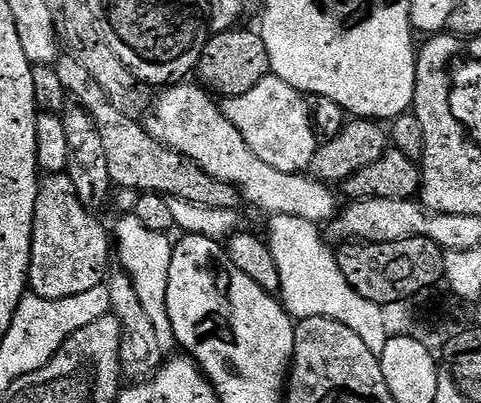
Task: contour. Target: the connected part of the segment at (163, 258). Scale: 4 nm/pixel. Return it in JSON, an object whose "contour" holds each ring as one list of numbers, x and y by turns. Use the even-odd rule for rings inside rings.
{"contour":[[132,213,125,216,117,223,115,231,115,255,121,258,120,266,126,275,131,277,135,293,139,295,139,302,143,305,151,325,159,336,159,345,162,352,169,353,177,347,177,339,171,329,171,317,167,313,167,277,171,273,171,257,173,256,173,243,170,236,164,231,147,229,139,217]]}

